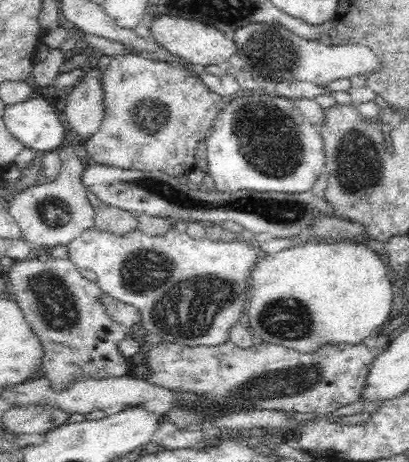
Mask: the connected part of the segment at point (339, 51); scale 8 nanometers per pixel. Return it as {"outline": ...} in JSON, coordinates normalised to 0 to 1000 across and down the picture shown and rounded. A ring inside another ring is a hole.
{"outline":[[[609,50],[579,63],[570,78],[582,104],[577,119],[599,132],[594,156],[628,158],[660,182],[760,175],[780,188],[795,188],[814,175],[922,158],[936,141],[932,126],[902,102],[873,93],[817,100],[748,87],[672,50]]]}

